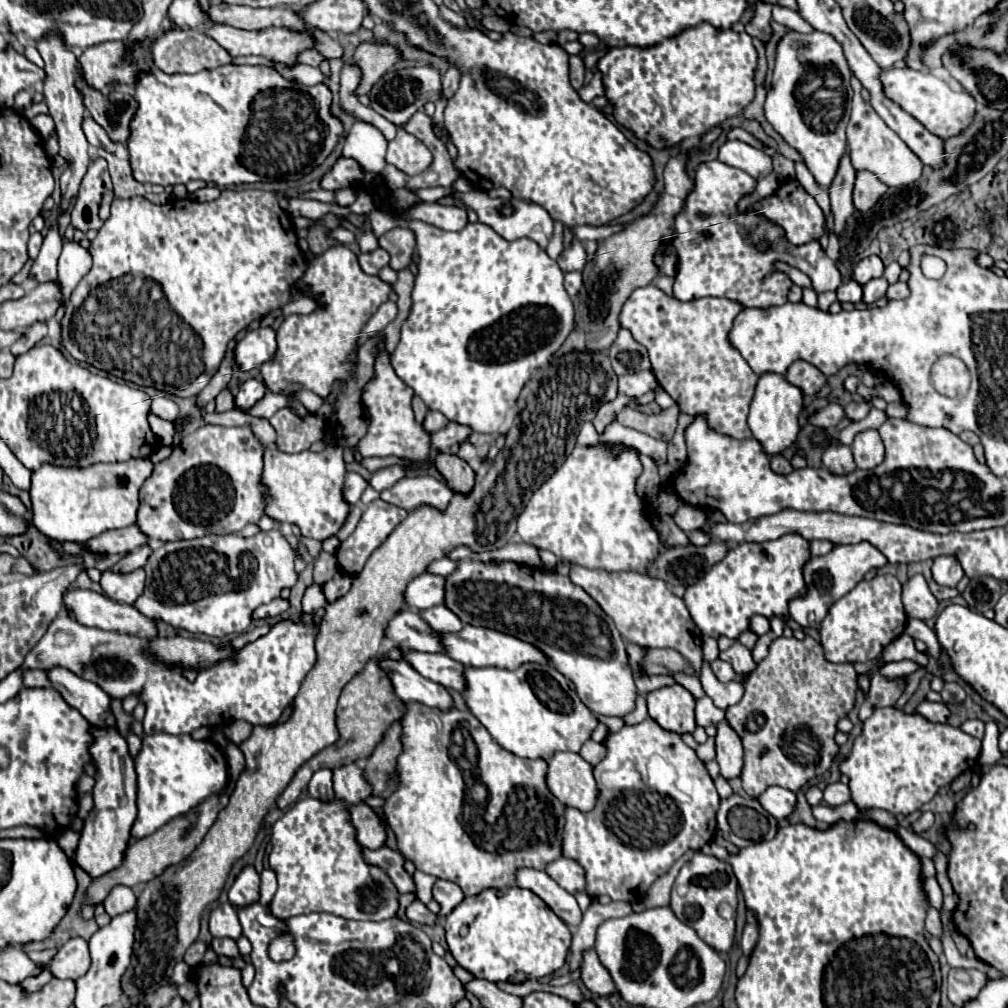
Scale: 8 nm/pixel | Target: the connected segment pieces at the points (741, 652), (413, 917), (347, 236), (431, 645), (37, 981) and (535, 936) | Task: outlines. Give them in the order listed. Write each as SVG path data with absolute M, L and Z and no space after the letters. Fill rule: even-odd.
M735 641L735 645L729 647L727 651L721 651L719 659L731 663L737 675L751 675L757 667L757 663L751 657L751 651L745 645L741 645L739 641Z
M415 899L415 901L407 907L407 917L409 917L409 921L421 923L421 925L429 925L429 927L439 925L439 915L437 915L437 913L431 913L419 899Z
M341 227L331 229L331 231L329 231L329 237L333 237L335 241L339 241L339 243L343 243L343 245L349 245L349 243L355 241L355 233L349 231L349 229L341 229Z
M399 611L395 619L387 625L387 637L397 641L405 649L425 651L425 653L447 653L441 635L417 613Z
M47 969L47 971L43 971L43 975L37 975L35 979L25 979L25 981L21 983L21 989L23 989L25 993L35 993L35 991L39 991L45 983L49 983L51 977L53 977L53 975L51 975L49 969Z
M505 887L505 889L483 889L477 895L465 897L445 921L447 945L457 963L471 971L479 979L487 979L493 983L511 981L521 983L527 979L541 979L563 967L565 957L571 947L571 931L569 927L553 913L553 909L539 899L533 891L521 887Z

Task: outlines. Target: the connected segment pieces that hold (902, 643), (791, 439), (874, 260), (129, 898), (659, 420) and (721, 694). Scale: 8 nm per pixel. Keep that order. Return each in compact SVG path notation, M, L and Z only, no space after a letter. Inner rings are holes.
M903 633L899 639L891 641L885 651L881 653L881 661L901 661L901 660L911 660L918 662L921 667L925 667L928 664L929 657L927 653L921 653L915 649L913 645L913 639L911 635Z
M775 373L761 375L755 389L755 397L751 401L749 429L753 437L761 443L763 453L779 455L795 443L799 435L801 409L803 409L803 393L797 387L791 387L791 383L787 383L783 375L775 375Z
M871 255L871 257L865 257L857 263L855 271L853 271L853 279L859 283L859 285L865 285L867 281L871 279L877 279L877 277L883 277L883 271L885 271L885 265L883 261L877 257L877 255Z
M115 887L115 891L111 891L111 895L103 901L103 907L111 917L115 917L131 911L135 907L135 901L135 893L129 887Z
M673 405L669 409L661 409L655 415L647 415L643 411L625 407L617 417L617 421L621 425L637 429L641 433L647 433L655 439L665 439L665 441L673 439L673 433L677 429L677 419L679 419L679 407L677 405Z
M703 659L703 665L701 665L701 685L703 685L703 691L713 699L713 703L721 709L727 709L729 705L735 705L743 693L745 693L745 683L741 679L733 679L729 683L721 683L711 667L709 667L709 661Z

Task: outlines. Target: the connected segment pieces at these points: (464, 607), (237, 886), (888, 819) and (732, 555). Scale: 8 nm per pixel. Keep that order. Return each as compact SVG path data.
M463 559L459 561L459 567L447 577L445 591L445 605L455 611L463 623L489 627L539 647L551 659L551 665L575 683L577 695L595 715L625 717L635 709L637 687L627 663L623 637L619 635L615 623L611 623L611 617L605 615L605 611L581 587L575 587L569 577L511 561L495 565Z
M247 865L235 879L235 883L229 889L229 901L233 907L243 909L247 905L257 903L261 897L261 879L253 865Z
M879 809L865 811L865 813L869 813L879 825L889 825L889 827L895 827L895 829L897 829L897 821L895 821L895 817L893 817L891 813L887 813L887 811L879 811Z
M783 535L765 543L739 543L731 547L727 555L699 579L699 583L687 587L683 601L703 635L715 639L727 635L737 639L749 629L753 615L789 621L789 601L807 593L803 567L809 559L809 541L801 535Z

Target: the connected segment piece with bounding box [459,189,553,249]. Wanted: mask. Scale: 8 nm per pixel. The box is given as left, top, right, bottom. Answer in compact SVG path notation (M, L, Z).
M469 191L469 193L459 193L459 197L463 199L463 203L467 207L471 207L477 217L479 217L479 223L483 225L489 225L493 231L497 231L501 237L513 241L513 239L521 239L521 237L527 237L527 239L533 239L541 249L547 247L551 235L553 235L553 219L549 217L549 213L537 205L537 203L529 203L529 201L523 201L523 199L491 199L487 197L483 191Z

